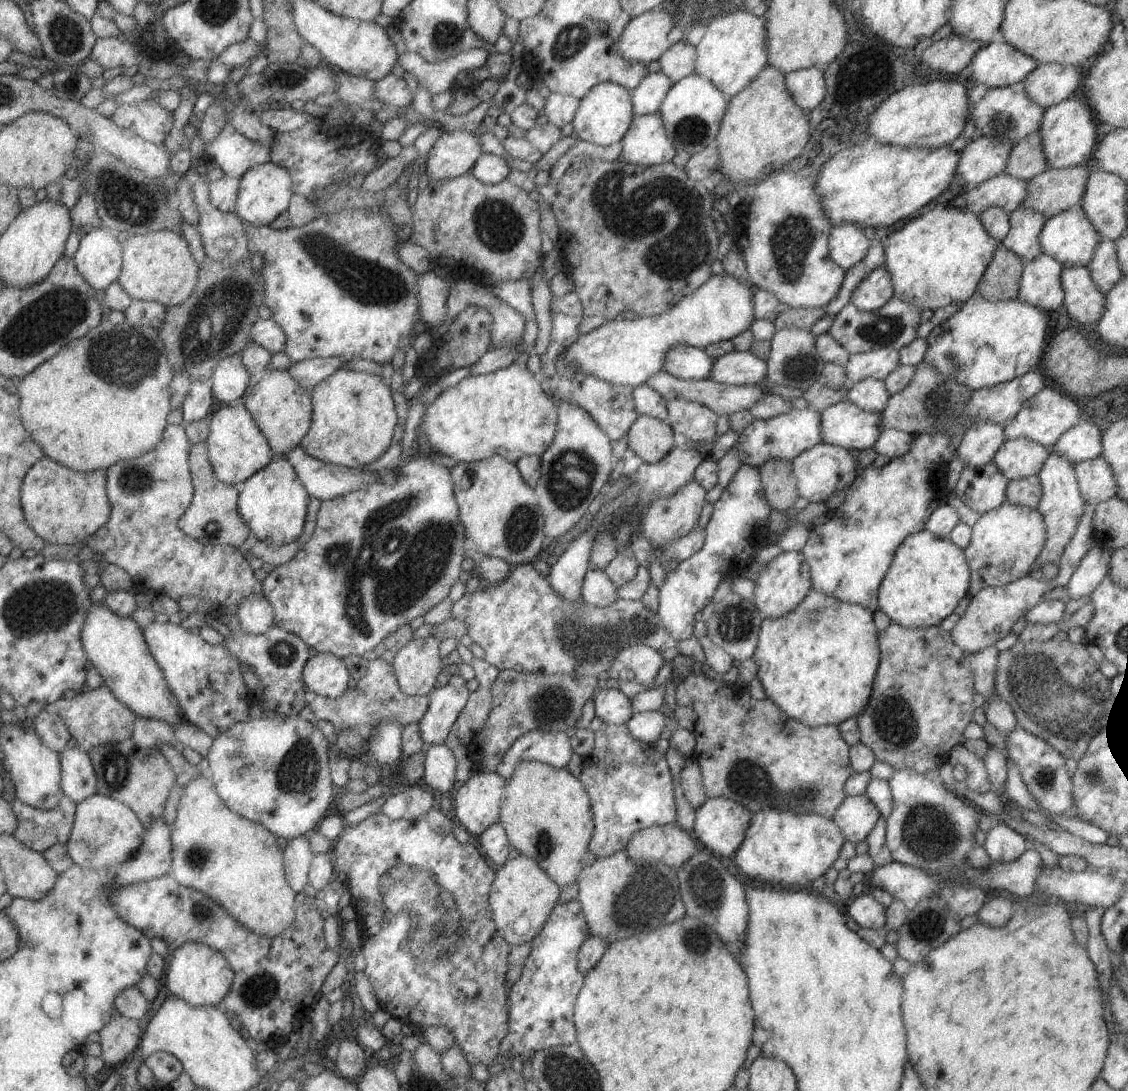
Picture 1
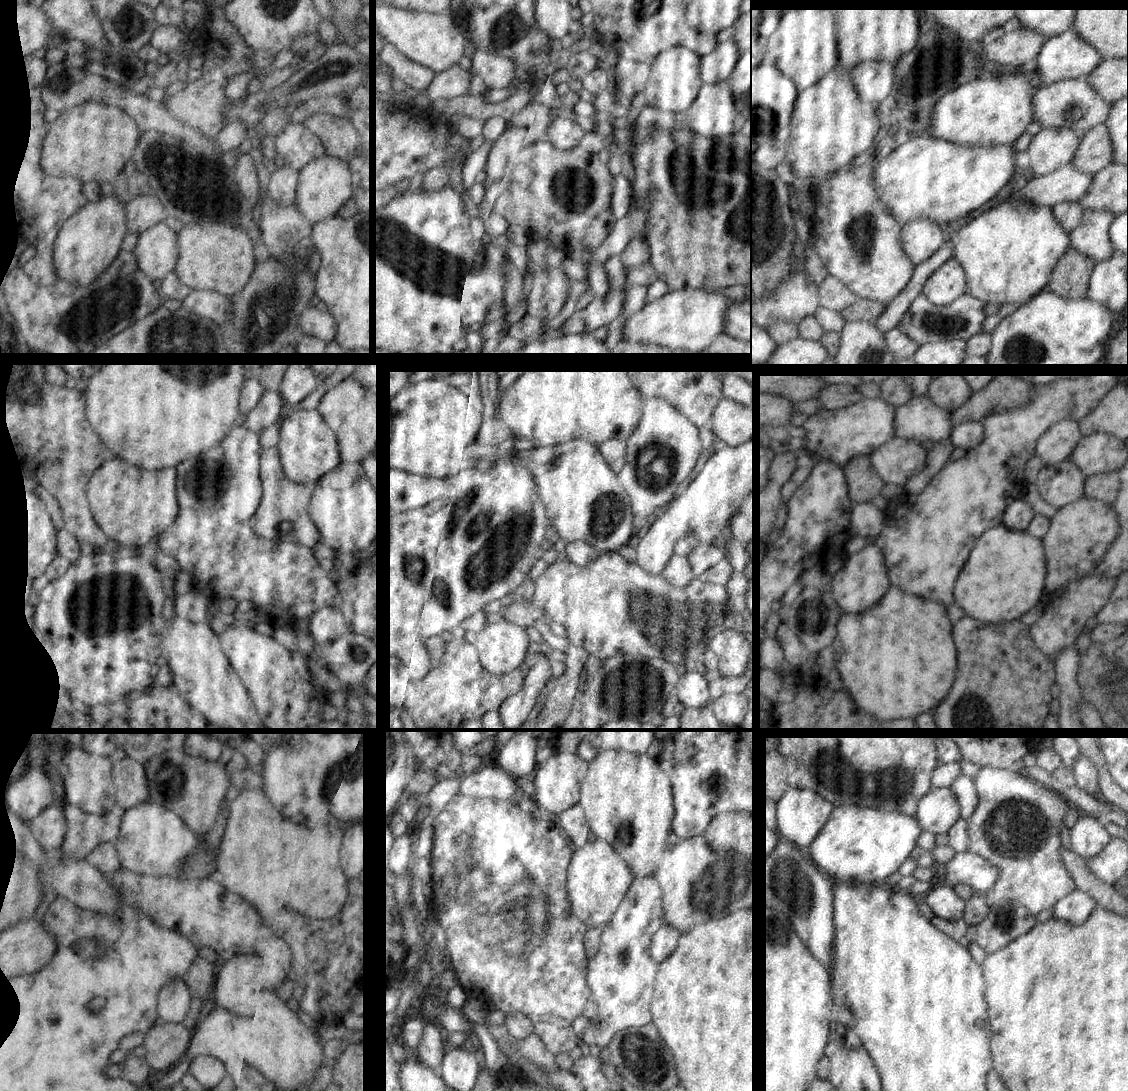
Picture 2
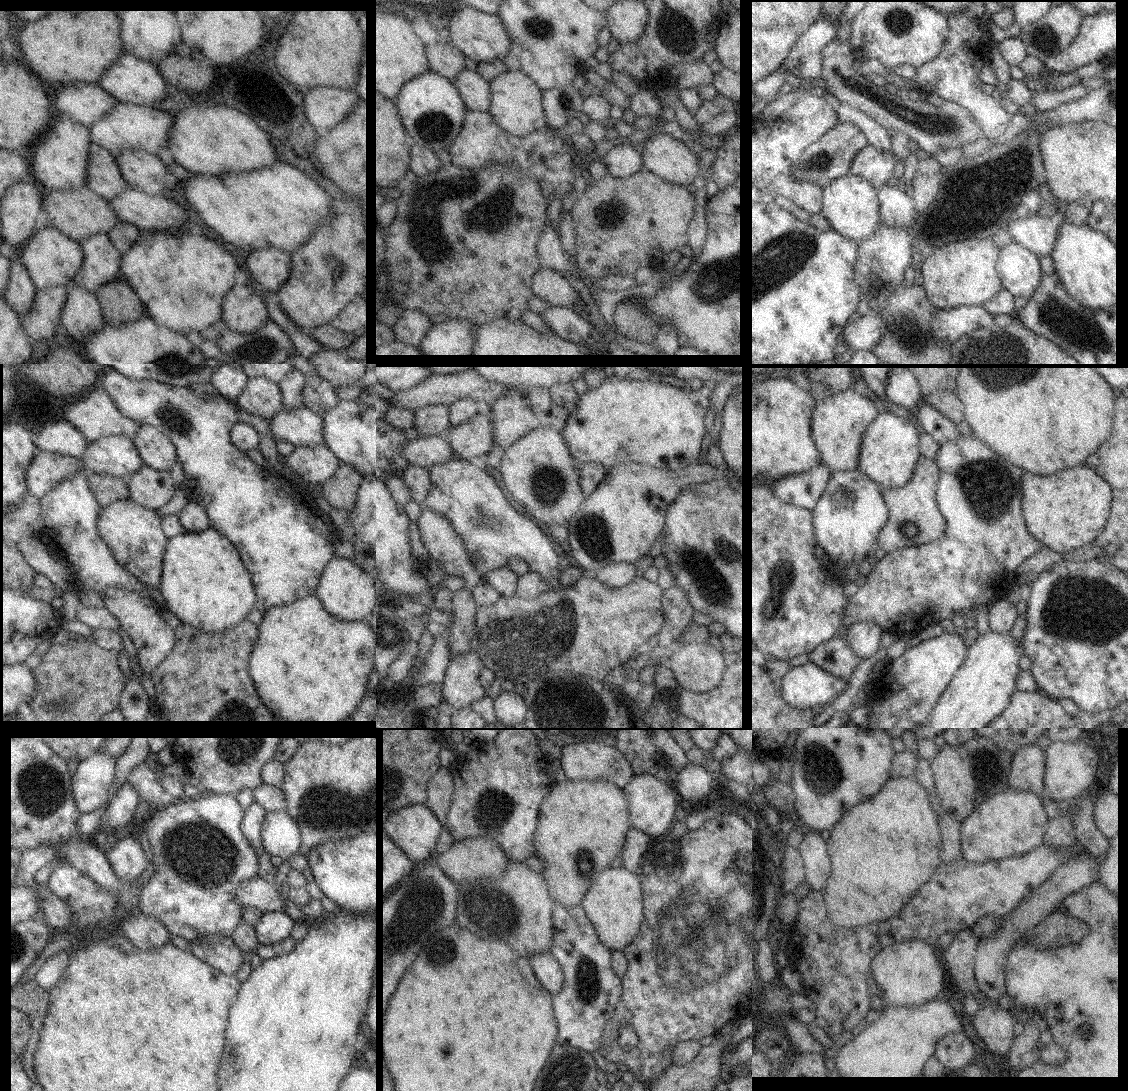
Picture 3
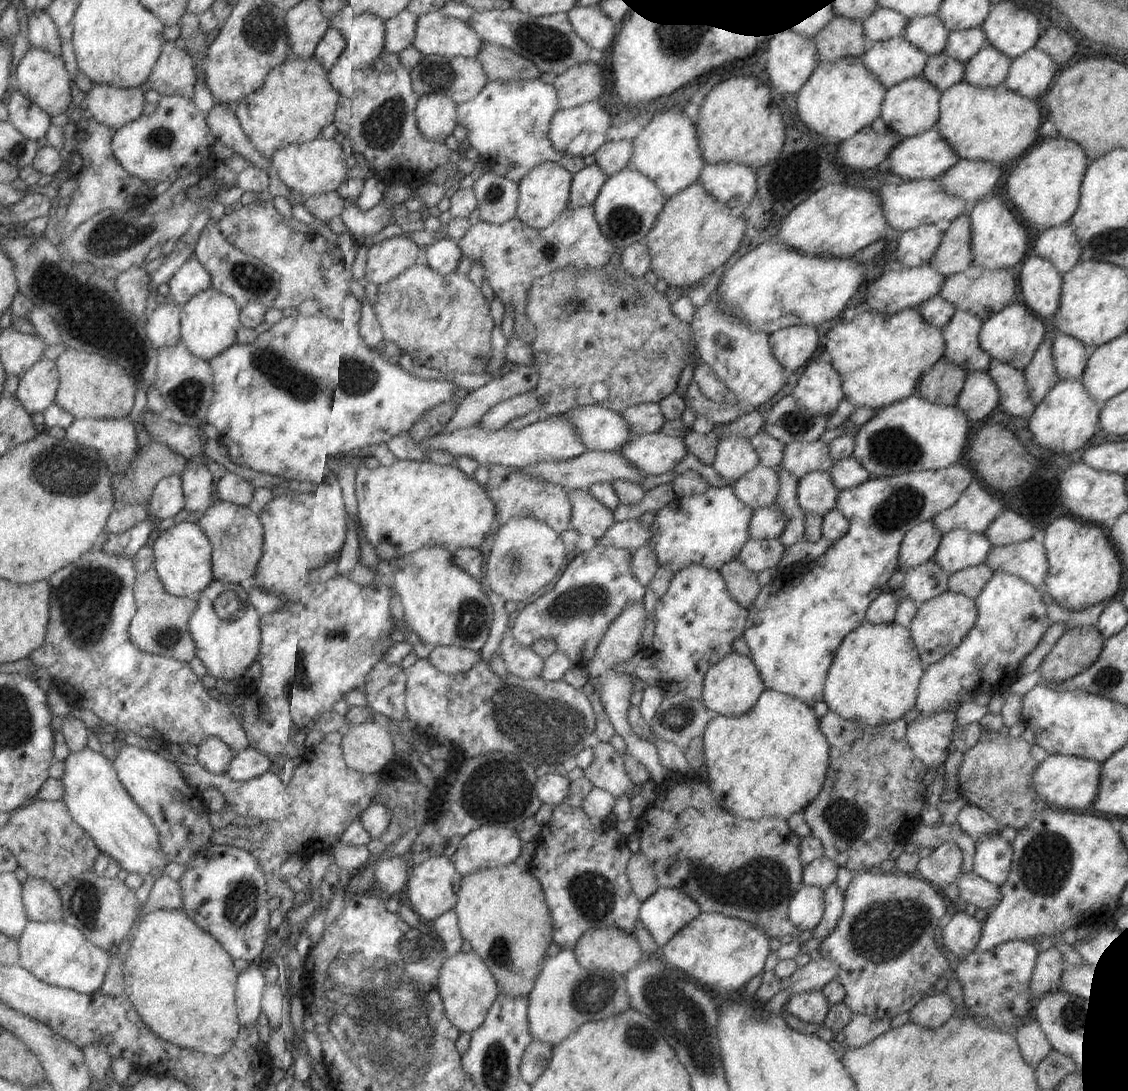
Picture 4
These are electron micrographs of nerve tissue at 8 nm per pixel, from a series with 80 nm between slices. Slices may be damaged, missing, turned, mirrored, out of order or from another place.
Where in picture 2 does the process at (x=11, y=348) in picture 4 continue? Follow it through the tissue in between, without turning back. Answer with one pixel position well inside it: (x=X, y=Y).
(x=143, y=212)

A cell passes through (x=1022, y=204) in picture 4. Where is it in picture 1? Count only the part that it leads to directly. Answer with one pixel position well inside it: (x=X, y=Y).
(x=1120, y=88)

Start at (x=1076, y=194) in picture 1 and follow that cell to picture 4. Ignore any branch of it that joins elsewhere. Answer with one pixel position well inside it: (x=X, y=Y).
(x=984, y=292)

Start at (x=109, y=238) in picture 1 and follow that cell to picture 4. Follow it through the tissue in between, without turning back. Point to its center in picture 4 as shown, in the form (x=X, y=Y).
(x=36, y=391)

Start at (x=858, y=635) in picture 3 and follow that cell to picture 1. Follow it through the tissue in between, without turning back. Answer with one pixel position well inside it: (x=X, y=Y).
(x=255, y=615)

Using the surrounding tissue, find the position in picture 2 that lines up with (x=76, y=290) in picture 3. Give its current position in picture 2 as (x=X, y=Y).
(x=1112, y=271)

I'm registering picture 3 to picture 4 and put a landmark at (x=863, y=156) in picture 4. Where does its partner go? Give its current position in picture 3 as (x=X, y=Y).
(x=201, y=83)

